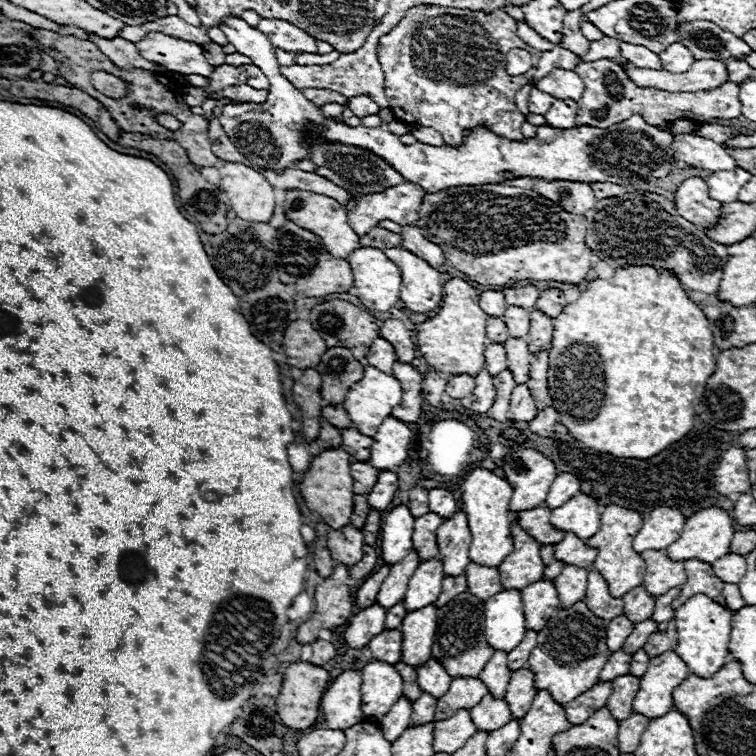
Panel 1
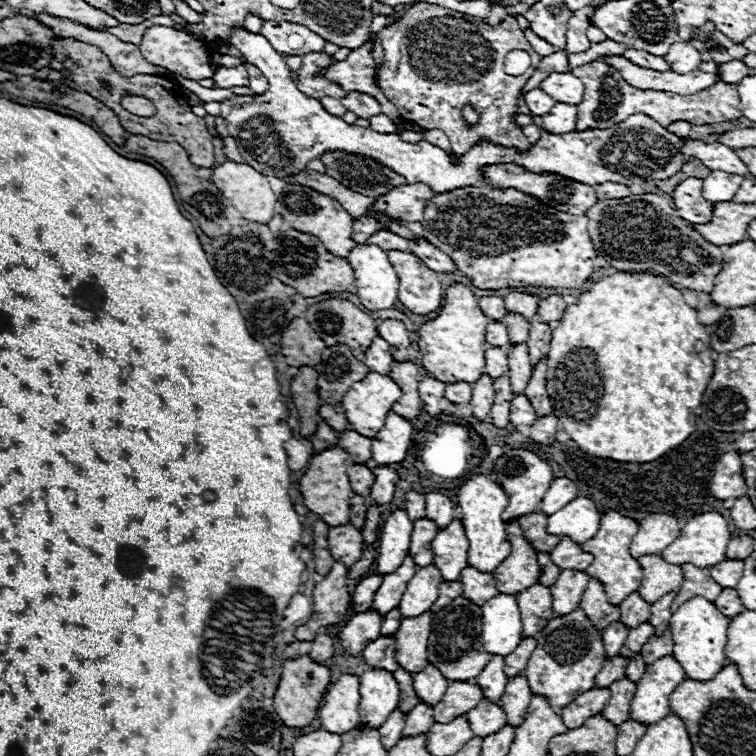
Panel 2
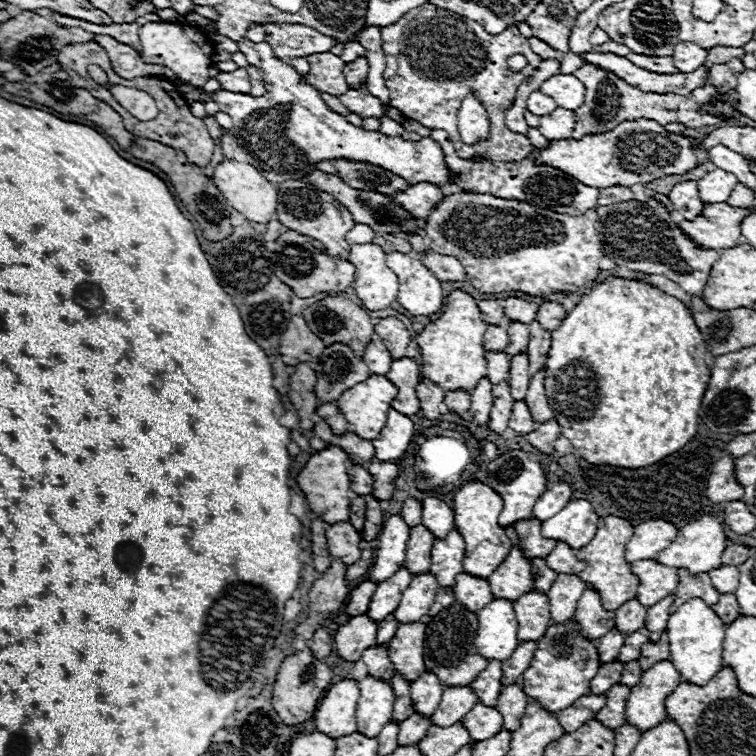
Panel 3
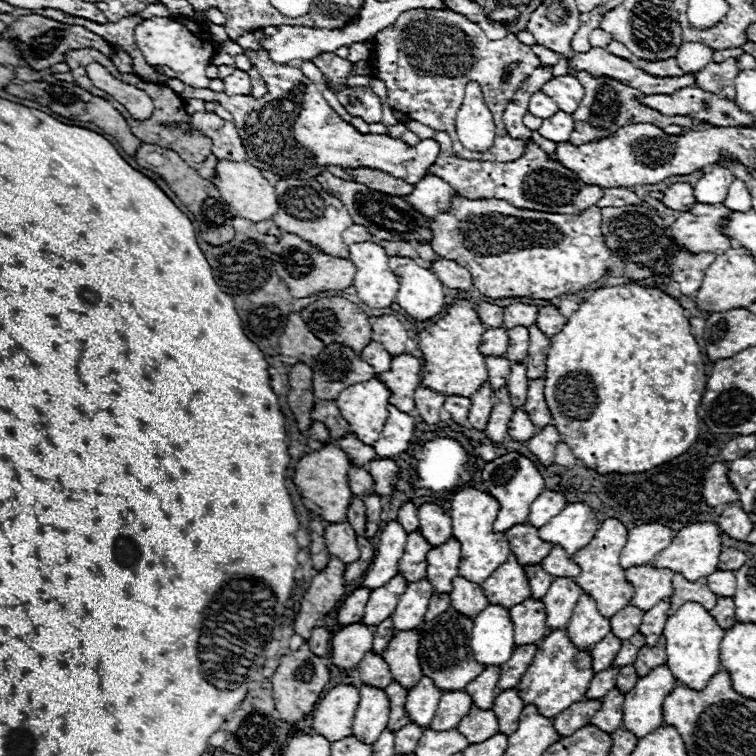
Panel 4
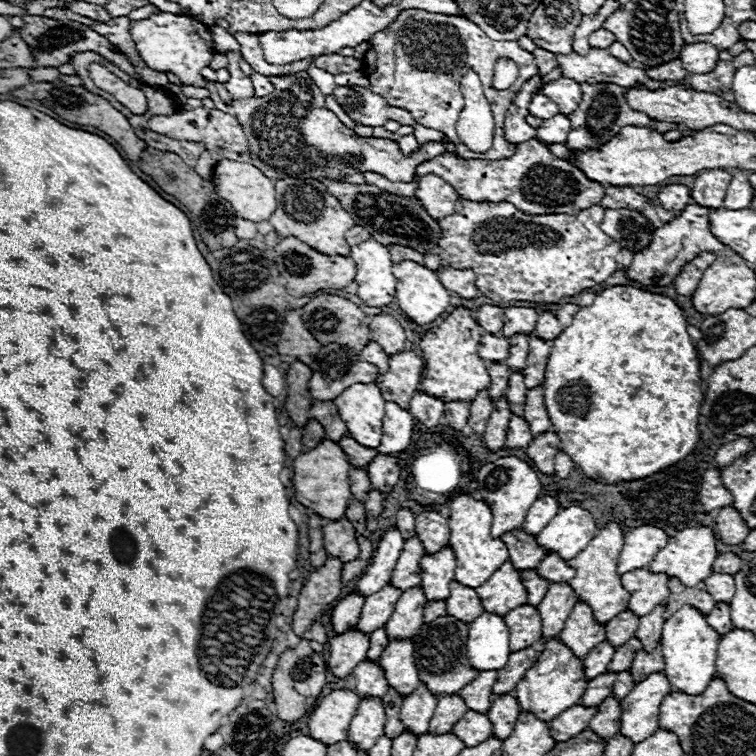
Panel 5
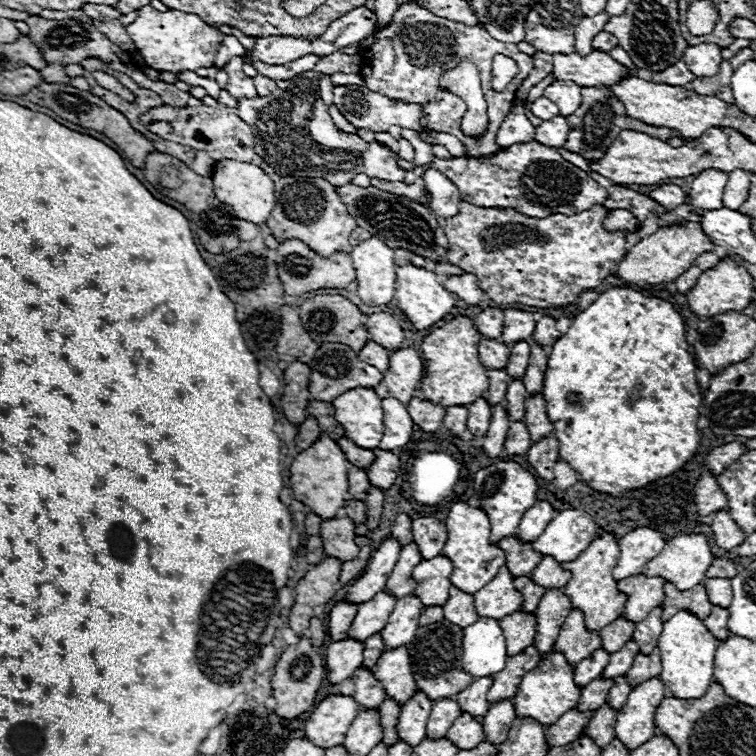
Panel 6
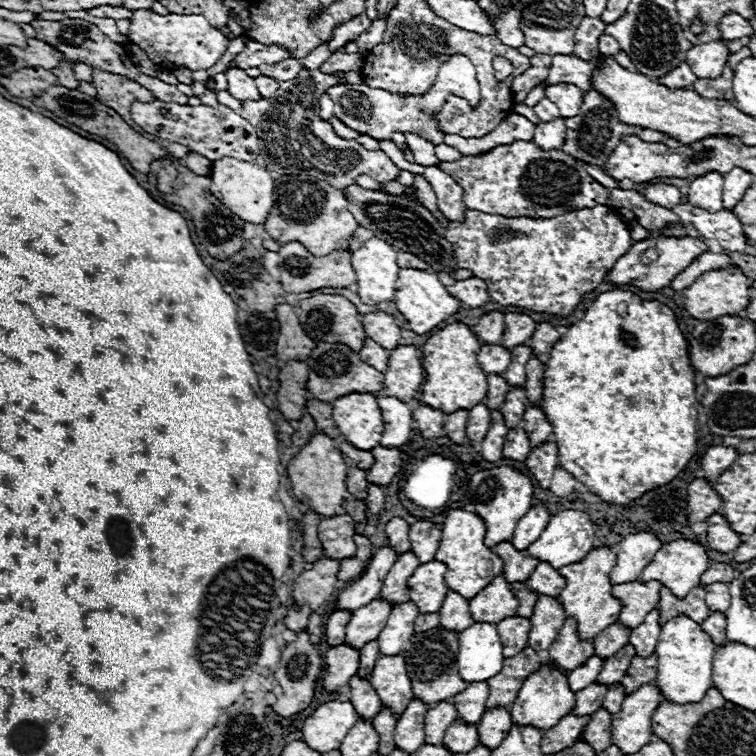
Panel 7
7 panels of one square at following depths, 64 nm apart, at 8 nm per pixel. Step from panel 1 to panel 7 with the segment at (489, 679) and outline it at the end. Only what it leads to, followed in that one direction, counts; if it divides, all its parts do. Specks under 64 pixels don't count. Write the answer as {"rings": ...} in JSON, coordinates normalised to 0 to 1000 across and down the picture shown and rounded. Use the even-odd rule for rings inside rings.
{"rings":[[[622,905],[616,915],[601,921],[595,929],[606,939],[606,950],[614,950],[619,958],[630,958],[643,942],[643,923],[646,923],[646,905]]]}

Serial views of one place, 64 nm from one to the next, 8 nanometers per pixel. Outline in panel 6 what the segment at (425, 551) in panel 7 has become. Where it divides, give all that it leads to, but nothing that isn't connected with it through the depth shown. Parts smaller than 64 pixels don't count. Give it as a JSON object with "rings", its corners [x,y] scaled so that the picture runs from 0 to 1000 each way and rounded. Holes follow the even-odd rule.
{"rings":[[[574,683],[550,685],[545,690],[545,706],[548,706],[548,717],[556,725],[558,738],[563,738],[563,741],[579,735],[590,720],[590,712],[593,712],[590,693]]]}

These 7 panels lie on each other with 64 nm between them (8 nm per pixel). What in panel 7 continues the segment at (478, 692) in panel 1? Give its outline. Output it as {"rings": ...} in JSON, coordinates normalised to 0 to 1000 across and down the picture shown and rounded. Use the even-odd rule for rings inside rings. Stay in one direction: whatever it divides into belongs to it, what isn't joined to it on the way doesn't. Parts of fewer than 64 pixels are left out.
{"rings":[[[579,929],[571,931],[563,942],[563,952],[561,952],[561,979],[566,984],[585,984],[587,968],[593,966],[593,960],[606,950],[603,937],[595,929]]]}

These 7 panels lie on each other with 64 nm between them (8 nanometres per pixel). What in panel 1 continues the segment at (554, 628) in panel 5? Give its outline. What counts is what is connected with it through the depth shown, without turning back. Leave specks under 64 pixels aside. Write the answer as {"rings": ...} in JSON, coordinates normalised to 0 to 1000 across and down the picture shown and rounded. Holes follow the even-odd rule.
{"rings":[[[746,749],[743,759],[733,767],[738,788],[741,788],[741,802],[751,804],[759,796],[770,794],[775,786],[775,772],[778,772],[778,751],[759,751],[759,749]]]}

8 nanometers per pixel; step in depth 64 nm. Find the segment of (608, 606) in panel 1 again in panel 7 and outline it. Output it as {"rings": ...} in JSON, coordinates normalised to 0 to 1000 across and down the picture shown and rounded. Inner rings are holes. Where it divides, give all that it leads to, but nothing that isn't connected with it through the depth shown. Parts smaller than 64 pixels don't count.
{"rings":[[[749,817],[733,852],[725,860],[725,870],[738,876],[738,881],[746,886],[759,886],[767,878],[772,878],[780,868],[786,868],[786,849],[767,847],[762,833],[762,820]]]}

